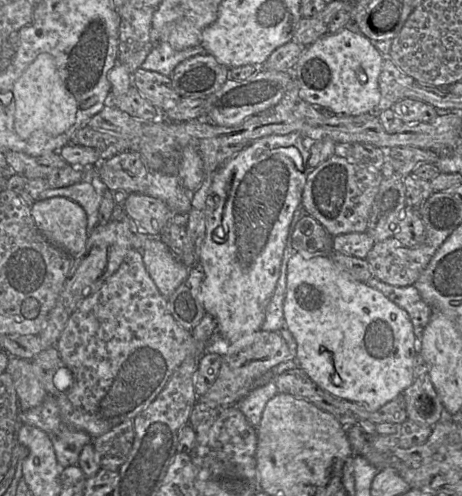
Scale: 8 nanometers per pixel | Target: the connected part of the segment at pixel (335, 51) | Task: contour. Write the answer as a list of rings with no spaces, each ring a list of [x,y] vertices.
[[[348,24],[336,33],[326,33],[307,46],[293,67],[293,78],[297,80],[300,98],[315,107],[322,107],[336,115],[375,113],[381,99],[378,80],[384,58],[370,39]]]

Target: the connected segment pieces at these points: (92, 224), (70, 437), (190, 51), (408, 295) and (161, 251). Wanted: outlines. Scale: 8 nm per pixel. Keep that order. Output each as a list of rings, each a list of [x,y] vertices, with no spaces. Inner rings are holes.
[[[79,182],[70,186],[47,189],[37,196],[38,201],[53,197],[68,198],[79,204],[87,216],[87,233],[90,235],[98,225],[98,210],[100,206],[100,187],[88,182]]]
[[[48,393],[41,405],[26,412],[20,412],[20,423],[35,426],[48,435],[61,468],[77,465],[82,448],[88,443],[93,444],[93,438],[88,433],[70,427],[62,421],[59,405],[55,397]]]
[[[158,42],[152,47],[141,68],[170,77],[180,62],[200,54],[208,54],[201,45],[177,51],[167,42]]]
[[[372,276],[365,283],[383,293],[389,300],[408,313],[413,324],[415,338],[420,343],[423,330],[429,323],[433,309],[423,301],[415,286],[391,286],[375,276]]]
[[[148,237],[141,253],[147,272],[168,299],[187,279],[190,268],[179,262],[159,237]]]

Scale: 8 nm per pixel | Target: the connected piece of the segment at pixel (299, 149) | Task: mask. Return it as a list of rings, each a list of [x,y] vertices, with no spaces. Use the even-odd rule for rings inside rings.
[[[292,132],[286,135],[270,135],[260,138],[251,145],[241,150],[239,153],[228,159],[222,166],[220,166],[213,174],[212,185],[207,197],[207,219],[206,219],[206,234],[199,252],[198,265],[203,272],[203,280],[200,287],[201,303],[206,313],[211,314],[217,321],[217,338],[221,339],[221,344],[232,344],[244,335],[259,331],[266,314],[266,308],[269,304],[278,279],[280,277],[280,270],[284,250],[287,243],[290,224],[294,216],[294,212],[301,205],[302,194],[305,187],[307,175],[311,170],[308,166],[308,159],[310,156],[310,145],[315,142],[310,139],[305,139],[304,136],[297,132]],[[221,226],[225,227],[225,240],[221,243],[213,239],[214,232]]]

